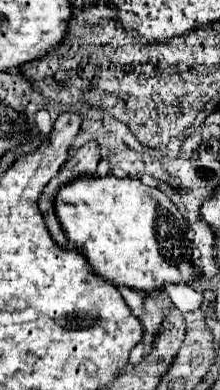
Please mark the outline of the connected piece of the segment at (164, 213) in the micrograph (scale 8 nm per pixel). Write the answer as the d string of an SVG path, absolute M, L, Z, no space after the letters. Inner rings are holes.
M78 177L64 185L56 195L56 213L66 229L68 241L86 257L90 269L104 281L116 287L128 287L142 293L164 289L168 283L192 283L202 277L202 271L192 263L192 241L188 239L188 223L178 207L160 189L146 187L130 177Z

